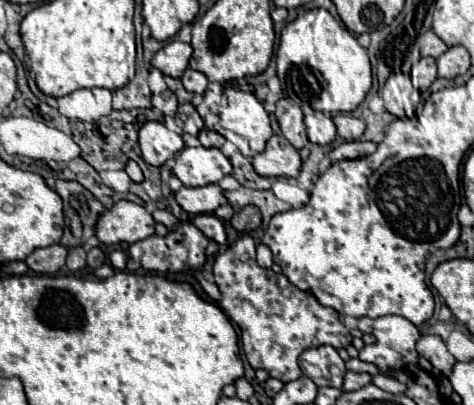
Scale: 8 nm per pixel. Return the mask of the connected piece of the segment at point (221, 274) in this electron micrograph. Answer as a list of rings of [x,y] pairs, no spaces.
[[[245,236],[227,246],[215,260],[215,284],[221,290],[219,306],[239,326],[241,346],[247,362],[257,370],[263,368],[271,378],[291,382],[301,376],[297,358],[305,348],[331,344],[345,348],[351,344],[351,332],[339,322],[339,312],[321,306],[309,292],[295,288],[283,274],[265,270],[255,262],[255,242]]]

